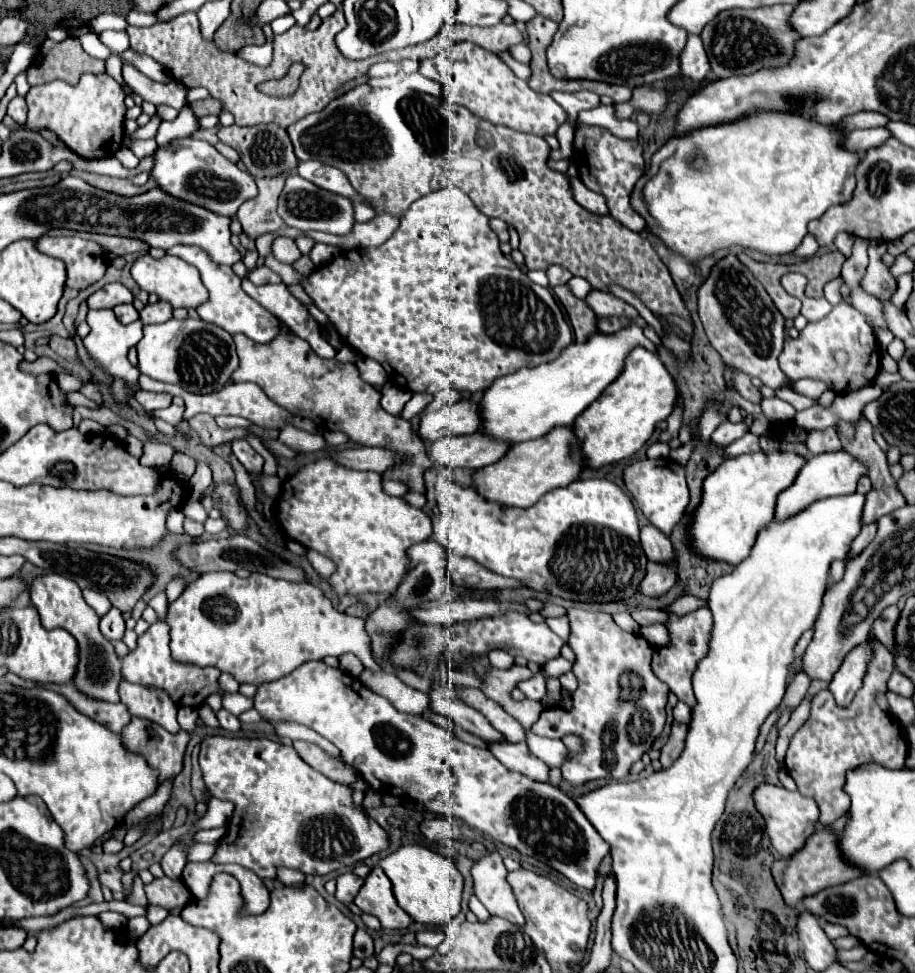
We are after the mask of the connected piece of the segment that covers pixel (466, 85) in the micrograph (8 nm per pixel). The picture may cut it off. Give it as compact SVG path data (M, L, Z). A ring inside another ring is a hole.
M458 42L434 58L422 60L418 72L442 86L444 100L468 108L472 114L492 124L502 124L534 136L546 136L556 134L558 126L568 120L568 112L548 94L534 92L524 80L514 76L498 54L492 54L472 42Z

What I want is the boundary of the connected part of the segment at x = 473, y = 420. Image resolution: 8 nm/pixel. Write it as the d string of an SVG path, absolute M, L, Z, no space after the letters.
M458 402L444 406L436 412L424 412L420 420L420 438L424 442L436 442L444 436L462 436L480 430L480 414L476 414L476 402Z

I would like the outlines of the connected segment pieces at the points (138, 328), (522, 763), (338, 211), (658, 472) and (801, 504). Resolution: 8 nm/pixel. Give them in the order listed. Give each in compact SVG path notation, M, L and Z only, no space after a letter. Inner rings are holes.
M88 310L88 316L86 316L86 322L88 322L88 326L90 326L90 334L84 338L84 346L86 346L86 350L90 352L90 356L92 356L92 360L106 372L106 374L110 374L112 378L120 378L120 380L124 380L124 382L128 382L128 384L134 384L134 382L138 382L138 368L134 368L132 364L130 364L130 360L128 360L128 350L132 348L132 346L136 346L138 344L138 340L142 338L142 322L140 320L136 320L136 322L132 322L132 324L128 324L128 326L122 326L118 320L116 320L116 316L114 316L114 312L112 310Z
M490 742L488 750L500 760L508 770L520 772L536 782L548 782L548 766L540 762L534 754L530 754L528 746L524 742L512 744L512 742Z
M292 174L286 180L286 186L280 194L278 200L278 214L282 216L282 220L286 222L286 226L298 228L302 232L308 230L320 230L320 232L328 232L328 234L348 234L354 226L354 218L352 218L352 202L338 196L338 194L330 194L318 186L314 186L312 182L306 182L304 178L300 178L298 174Z
M642 460L626 466L623 472L624 484L628 492L634 496L638 508L644 512L644 516L666 536L672 534L676 524L684 518L684 512L690 504L690 494L686 486L686 474L684 468L678 466L674 460Z
M838 450L838 452L828 452L828 454L818 454L812 456L804 468L798 472L798 478L794 480L794 484L790 488L786 488L780 496L778 496L778 504L776 504L776 518L784 520L790 518L794 514L798 514L800 510L804 510L806 506L810 506L812 502L818 502L822 498L828 496L842 496L842 494L852 494L856 492L856 484L862 476L866 476L866 468L862 466L862 462L858 458L852 458L852 454Z

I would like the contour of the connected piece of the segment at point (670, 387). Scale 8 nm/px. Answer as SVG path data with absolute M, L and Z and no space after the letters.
M636 348L628 356L624 372L574 422L576 436L582 442L590 468L618 462L640 450L642 444L652 436L654 428L672 414L678 396L678 386L662 360L646 348Z

